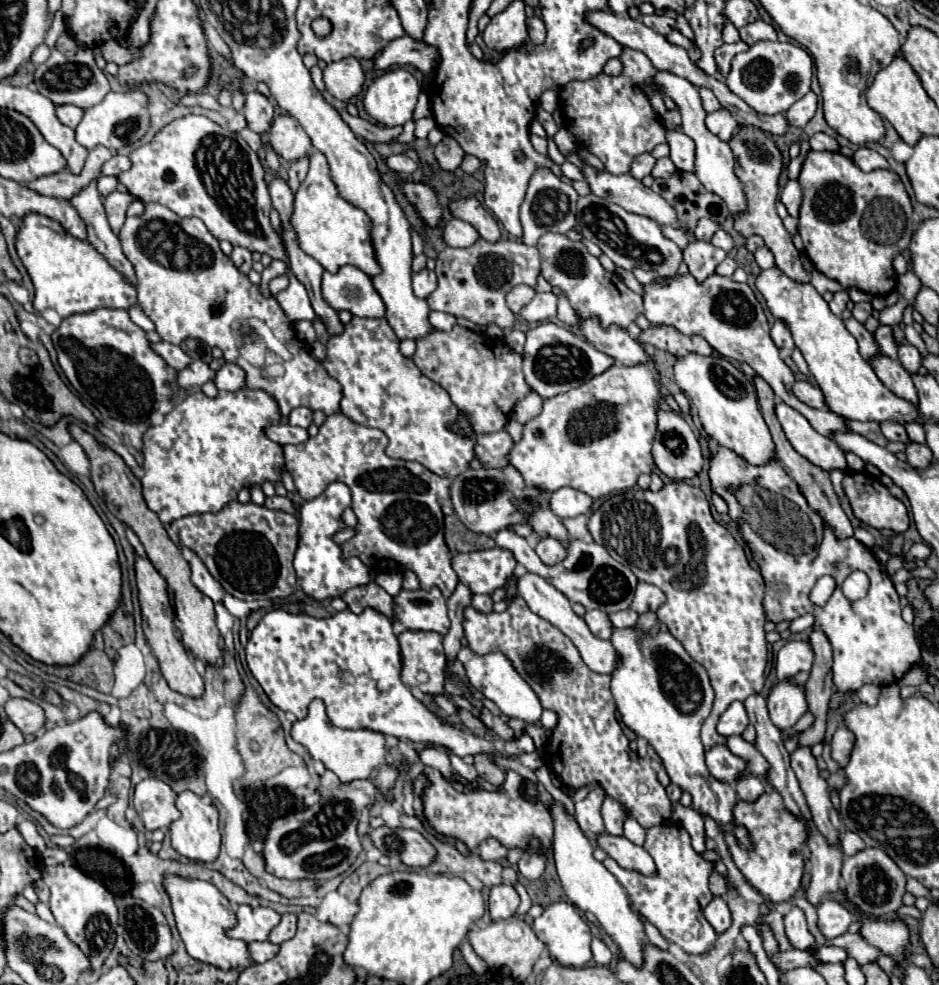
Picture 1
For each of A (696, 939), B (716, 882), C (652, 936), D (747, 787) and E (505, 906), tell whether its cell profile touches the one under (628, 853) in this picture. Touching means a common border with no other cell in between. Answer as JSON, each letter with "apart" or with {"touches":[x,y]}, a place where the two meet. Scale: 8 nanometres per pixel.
{"A":{"touches":[634,870]},"B":"apart","C":"apart","D":"apart","E":"apart"}

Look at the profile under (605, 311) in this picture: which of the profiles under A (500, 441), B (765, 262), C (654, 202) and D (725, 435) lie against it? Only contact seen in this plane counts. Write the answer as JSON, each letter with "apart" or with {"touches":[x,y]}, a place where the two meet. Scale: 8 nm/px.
{"A":"apart","B":"apart","C":"apart","D":"apart"}

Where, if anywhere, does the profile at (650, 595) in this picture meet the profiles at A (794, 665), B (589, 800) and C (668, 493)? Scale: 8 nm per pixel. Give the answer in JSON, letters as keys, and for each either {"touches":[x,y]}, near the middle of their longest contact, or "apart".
{"A":"apart","B":"apart","C":{"touches":[657,588]}}

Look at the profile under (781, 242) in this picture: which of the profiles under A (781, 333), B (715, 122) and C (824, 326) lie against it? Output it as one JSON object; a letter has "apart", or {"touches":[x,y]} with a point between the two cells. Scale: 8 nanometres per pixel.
{"A":"apart","B":{"touches":[735,132]},"C":{"touches":[791,277]}}

